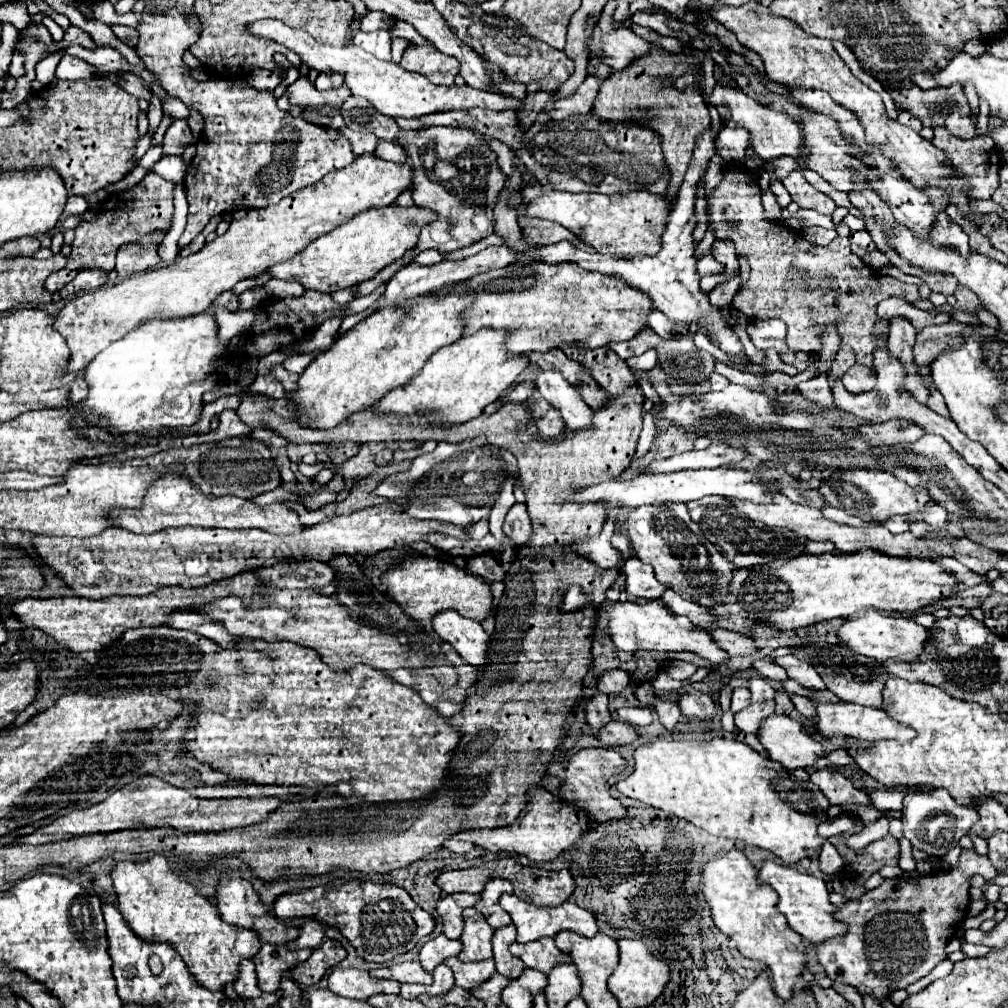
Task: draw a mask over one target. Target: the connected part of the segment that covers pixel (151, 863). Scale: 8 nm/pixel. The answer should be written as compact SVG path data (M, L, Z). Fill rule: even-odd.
M164 852L144 862L118 862L110 876L118 894L120 912L128 918L134 934L144 940L172 944L196 980L210 990L222 990L226 982L234 982L240 960L252 958L256 950L260 950L256 930L224 922L216 904L202 896L184 874L170 868L170 860Z

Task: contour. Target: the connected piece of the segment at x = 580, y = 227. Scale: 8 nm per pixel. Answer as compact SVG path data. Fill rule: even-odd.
M546 190L540 198L528 202L522 210L528 218L542 218L558 222L568 228L582 244L592 246L600 254L656 254L660 236L668 224L668 202L650 192L628 194L594 194L594 192L560 192Z

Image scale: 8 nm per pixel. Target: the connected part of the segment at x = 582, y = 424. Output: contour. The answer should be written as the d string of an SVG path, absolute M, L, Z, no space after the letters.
M538 372L536 374L538 392L556 408L570 430L580 430L590 426L592 410L590 406L572 390L560 372Z

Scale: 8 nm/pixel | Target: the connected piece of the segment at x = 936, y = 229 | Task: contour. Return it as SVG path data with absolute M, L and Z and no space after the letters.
M944 210L934 222L936 224L932 224L930 242L940 242L940 246L956 246L956 250L964 250L964 254L968 254L968 234L956 222L952 222Z

